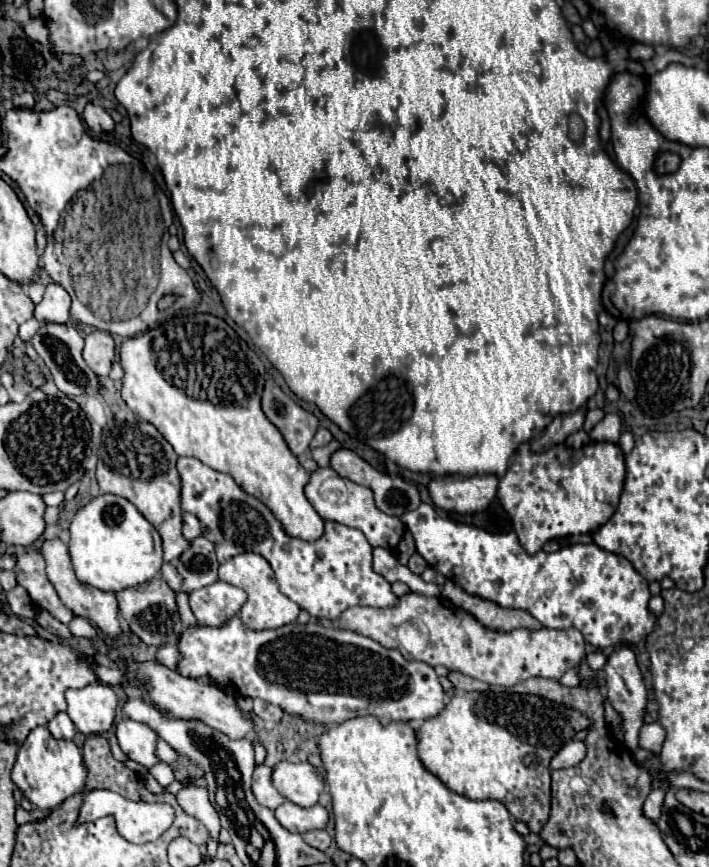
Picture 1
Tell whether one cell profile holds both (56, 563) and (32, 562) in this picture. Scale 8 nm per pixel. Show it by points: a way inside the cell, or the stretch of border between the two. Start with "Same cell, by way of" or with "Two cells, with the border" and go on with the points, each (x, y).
Two cells, with the border (39, 552), (45, 560), (49, 581), (53, 584), (63, 605), (68, 607), (74, 613), (74, 616)

